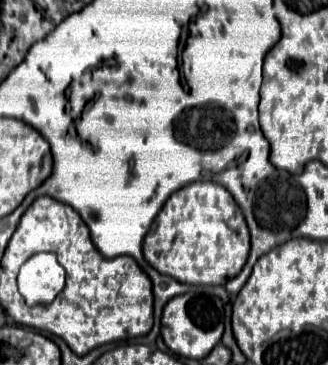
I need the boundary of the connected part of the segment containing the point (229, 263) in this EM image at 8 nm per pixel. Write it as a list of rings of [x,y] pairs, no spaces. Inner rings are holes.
[[[190,183],[164,203],[144,237],[144,259],[160,273],[188,285],[224,285],[236,277],[250,251],[244,215],[232,195],[216,183]]]

